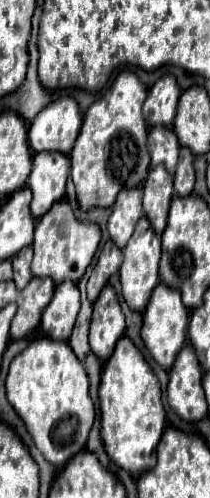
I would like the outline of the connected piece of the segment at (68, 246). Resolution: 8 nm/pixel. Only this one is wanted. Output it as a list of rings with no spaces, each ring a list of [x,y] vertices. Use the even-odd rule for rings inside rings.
[[[56,202],[52,206],[50,214],[44,214],[36,224],[34,244],[32,244],[34,246],[32,274],[48,276],[56,284],[60,284],[64,280],[78,282],[84,276],[86,266],[92,262],[94,252],[98,250],[98,244],[100,244],[100,228],[96,224],[78,222],[74,218],[74,212],[68,206],[68,202]]]

